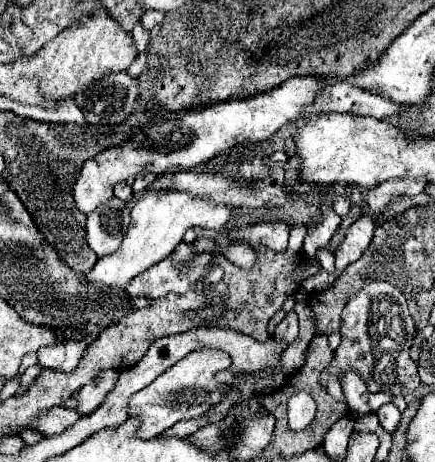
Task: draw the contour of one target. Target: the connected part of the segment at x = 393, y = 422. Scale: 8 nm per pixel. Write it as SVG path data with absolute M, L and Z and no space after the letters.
M385 403L381 405L381 409L377 411L377 417L379 417L379 423L383 425L383 429L387 433L393 433L397 429L397 423L401 419L401 413L399 409L393 405L393 403Z

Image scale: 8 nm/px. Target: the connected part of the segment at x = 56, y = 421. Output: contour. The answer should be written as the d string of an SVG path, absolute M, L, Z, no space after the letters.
M53 407L51 411L39 415L29 427L37 429L43 435L59 435L61 431L69 429L73 423L77 423L81 415L75 409L65 409L65 407Z

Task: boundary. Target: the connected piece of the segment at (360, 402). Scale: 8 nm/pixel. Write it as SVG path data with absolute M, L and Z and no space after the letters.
M347 373L347 375L341 379L341 385L343 385L343 393L345 393L345 397L347 397L349 411L351 411L355 417L361 417L361 415L371 413L371 407L369 407L369 391L367 391L365 383L359 379L359 375Z

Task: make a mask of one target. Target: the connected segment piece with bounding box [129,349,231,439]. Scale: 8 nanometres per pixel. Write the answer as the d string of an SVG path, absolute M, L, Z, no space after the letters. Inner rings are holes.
M197 349L177 361L173 367L163 371L153 383L135 393L129 403L129 415L141 417L139 437L151 439L173 427L181 419L191 419L203 415L211 405L223 399L221 383L215 379L217 371L223 371L231 365L231 357L219 349Z

